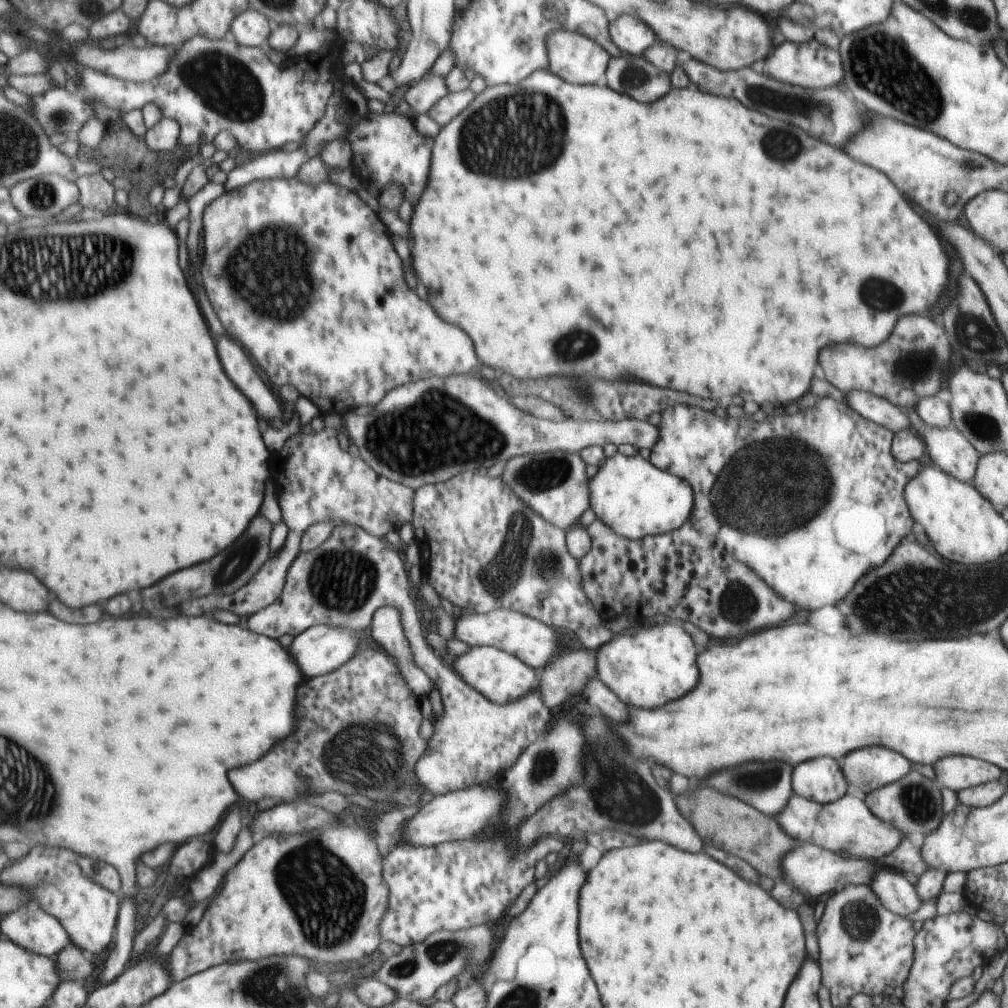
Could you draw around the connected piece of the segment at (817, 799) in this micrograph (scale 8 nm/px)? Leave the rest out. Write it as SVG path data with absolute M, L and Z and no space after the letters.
M818 758L796 766L791 785L794 794L821 805L842 798L849 786L840 761L833 758Z

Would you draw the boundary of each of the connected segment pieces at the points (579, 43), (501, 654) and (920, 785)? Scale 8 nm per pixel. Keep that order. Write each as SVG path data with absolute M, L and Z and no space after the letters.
M562 29L551 32L547 36L547 50L548 58L550 58L550 72L554 72L562 80L575 85L604 83L605 70L611 56L596 41Z
M470 647L468 652L456 657L452 668L468 686L494 704L503 705L539 690L537 670L524 664L518 657L494 647Z
M911 770L896 782L884 785L868 793L865 803L875 817L894 825L904 837L908 837L915 847L920 848L926 836L932 834L943 819L942 795L936 780L924 777L921 773Z

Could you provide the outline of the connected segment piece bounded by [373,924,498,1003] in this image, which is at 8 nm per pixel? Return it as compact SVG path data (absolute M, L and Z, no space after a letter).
M482 924L461 931L436 931L421 943L405 946L401 953L386 959L384 966L374 972L373 977L389 986L398 999L428 1003L434 999L434 993L442 984L465 972L465 967L470 962L474 966L479 964L486 968L492 951L498 944L492 927L493 924Z

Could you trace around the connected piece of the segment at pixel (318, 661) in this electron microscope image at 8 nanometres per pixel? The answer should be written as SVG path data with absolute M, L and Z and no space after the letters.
M314 625L294 638L290 654L298 668L308 678L317 677L340 668L358 648L359 631Z

